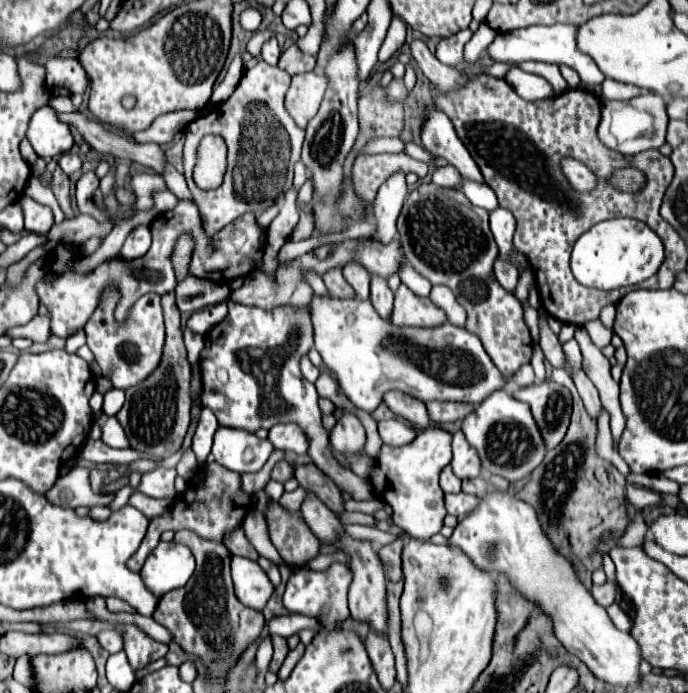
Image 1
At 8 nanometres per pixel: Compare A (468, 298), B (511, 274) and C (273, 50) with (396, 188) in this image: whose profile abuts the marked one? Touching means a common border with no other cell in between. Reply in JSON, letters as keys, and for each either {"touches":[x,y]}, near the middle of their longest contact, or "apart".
{"A":{"touches":[398,215]},"B":"apart","C":"apart"}

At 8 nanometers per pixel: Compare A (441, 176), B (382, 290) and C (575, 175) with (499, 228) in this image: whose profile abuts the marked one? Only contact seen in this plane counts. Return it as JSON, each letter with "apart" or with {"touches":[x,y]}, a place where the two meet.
{"A":"apart","B":"apart","C":"apart"}

